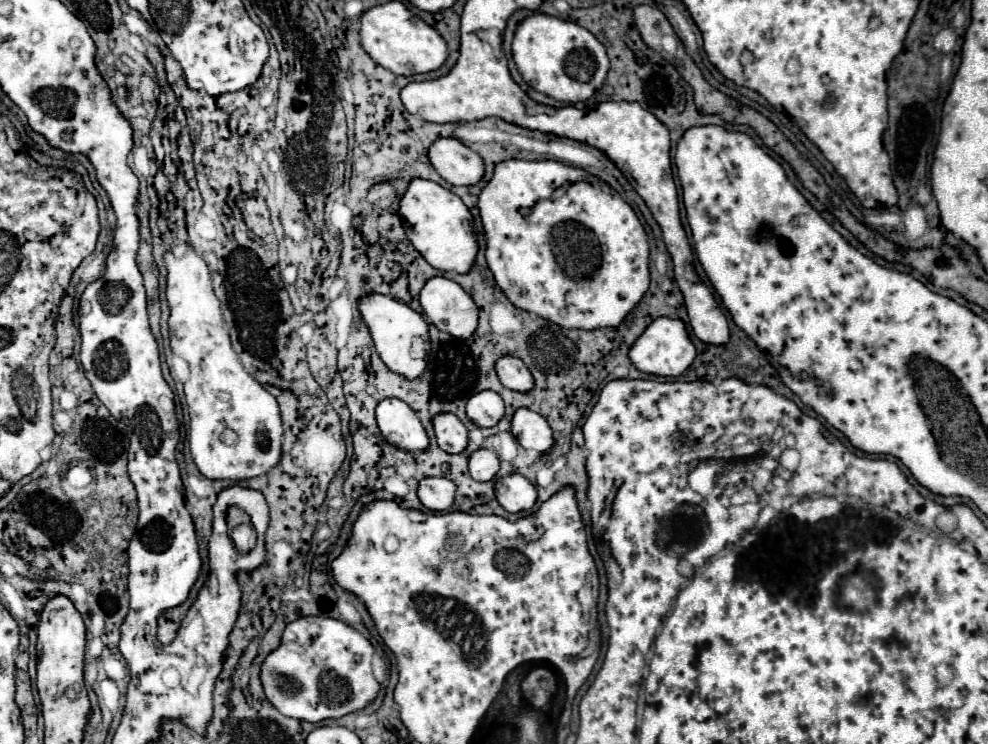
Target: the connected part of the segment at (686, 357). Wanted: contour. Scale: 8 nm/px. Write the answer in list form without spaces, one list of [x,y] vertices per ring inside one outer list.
[[[658,317],[646,327],[646,333],[642,333],[642,337],[638,337],[638,341],[634,341],[628,355],[634,363],[634,367],[640,369],[642,373],[652,373],[652,375],[662,375],[662,377],[678,377],[694,361],[696,349],[686,333],[686,325],[680,319]]]

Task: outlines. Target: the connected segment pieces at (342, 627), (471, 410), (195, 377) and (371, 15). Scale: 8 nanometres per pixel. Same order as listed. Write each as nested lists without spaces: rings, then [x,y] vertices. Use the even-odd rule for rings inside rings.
[[[298,617],[286,625],[278,649],[260,665],[266,699],[286,717],[318,723],[364,709],[380,691],[372,673],[374,647],[350,625],[330,617]]]
[[[480,391],[466,403],[466,415],[478,427],[494,427],[504,415],[504,401],[494,391]]]
[[[186,245],[184,257],[174,257],[172,251],[164,253],[164,263],[168,271],[166,279],[166,301],[170,307],[170,319],[168,319],[168,331],[170,331],[170,347],[174,355],[180,355],[190,365],[190,379],[184,383],[184,395],[188,403],[190,413],[190,453],[200,469],[200,473],[208,479],[250,479],[256,475],[266,473],[280,461],[282,453],[282,423],[280,423],[280,411],[276,399],[262,389],[254,377],[250,377],[238,355],[234,353],[230,345],[228,333],[220,327],[220,301],[216,299],[214,287],[212,287],[212,275],[210,267],[204,261],[204,257],[192,247]],[[230,427],[238,433],[238,443],[228,447],[220,441],[220,433]]]
[[[388,1],[370,7],[360,17],[360,41],[364,51],[384,69],[396,75],[414,75],[438,69],[448,55],[446,41],[442,35],[424,23],[420,17],[412,15],[402,1]]]

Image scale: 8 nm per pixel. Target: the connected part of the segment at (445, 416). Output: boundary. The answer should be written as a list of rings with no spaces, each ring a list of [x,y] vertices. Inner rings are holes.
[[[438,413],[438,417],[432,417],[432,425],[436,441],[446,453],[460,453],[466,447],[468,431],[464,423],[452,413]]]

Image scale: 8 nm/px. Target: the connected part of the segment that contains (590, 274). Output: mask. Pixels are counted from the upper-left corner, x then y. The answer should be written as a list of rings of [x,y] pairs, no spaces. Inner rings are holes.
[[[508,159],[496,165],[492,179],[486,183],[486,187],[478,195],[478,211],[484,225],[486,235],[486,263],[492,271],[498,287],[504,291],[504,295],[514,303],[514,307],[524,309],[528,313],[540,315],[560,327],[574,327],[574,329],[600,329],[600,327],[616,327],[620,321],[634,309],[634,305],[642,299],[642,295],[648,289],[650,273],[648,273],[648,237],[638,221],[632,207],[602,179],[586,173],[580,167],[564,165],[560,161],[524,161],[524,159]]]

